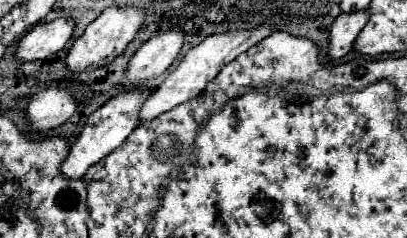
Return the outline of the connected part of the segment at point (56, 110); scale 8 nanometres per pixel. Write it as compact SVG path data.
M51 87L51 89L43 89L39 93L35 93L27 105L27 117L33 123L33 131L49 131L59 127L61 123L65 123L77 109L77 99L71 95L71 91L63 89L63 87Z

